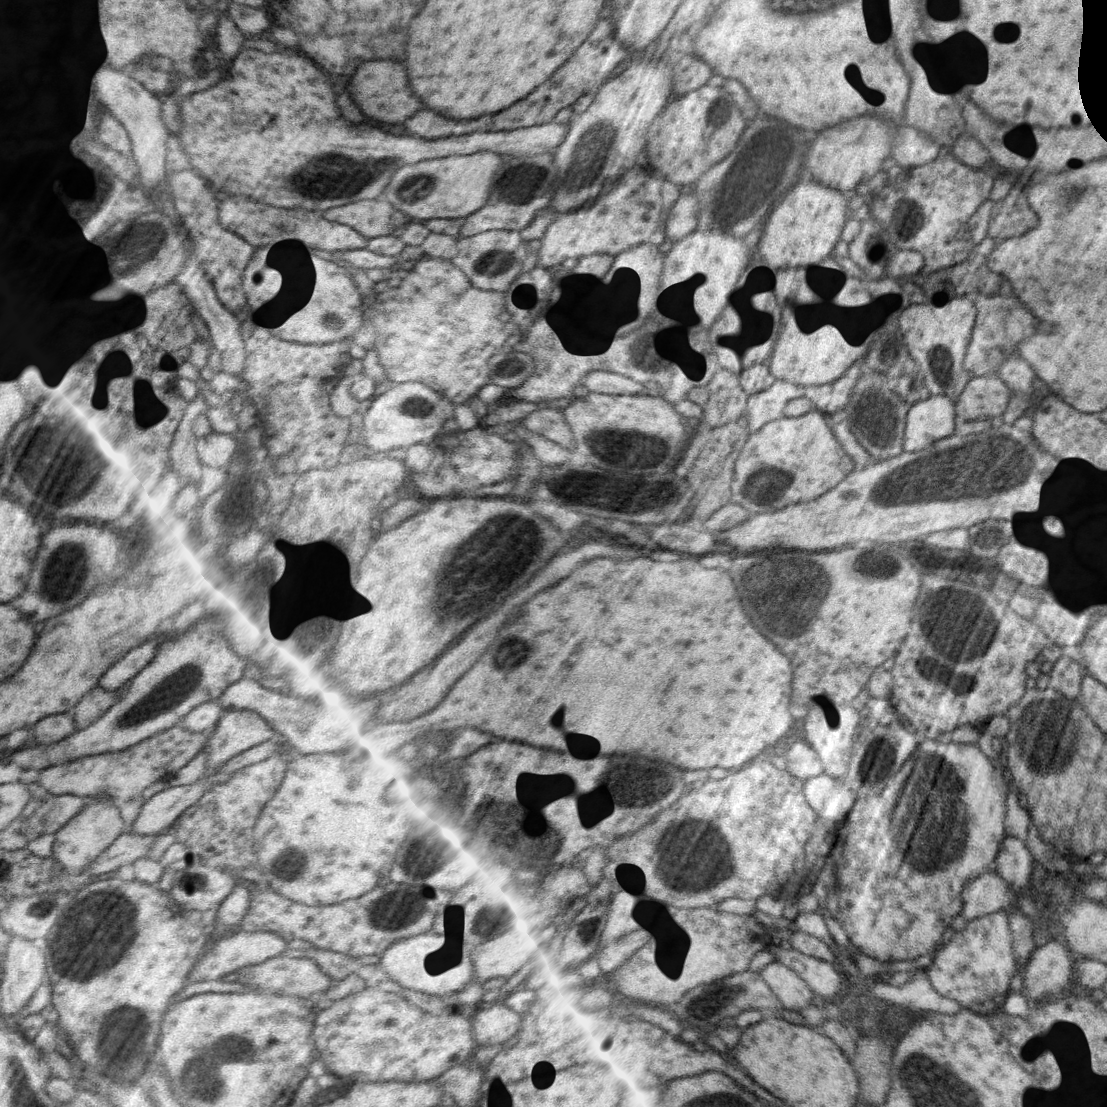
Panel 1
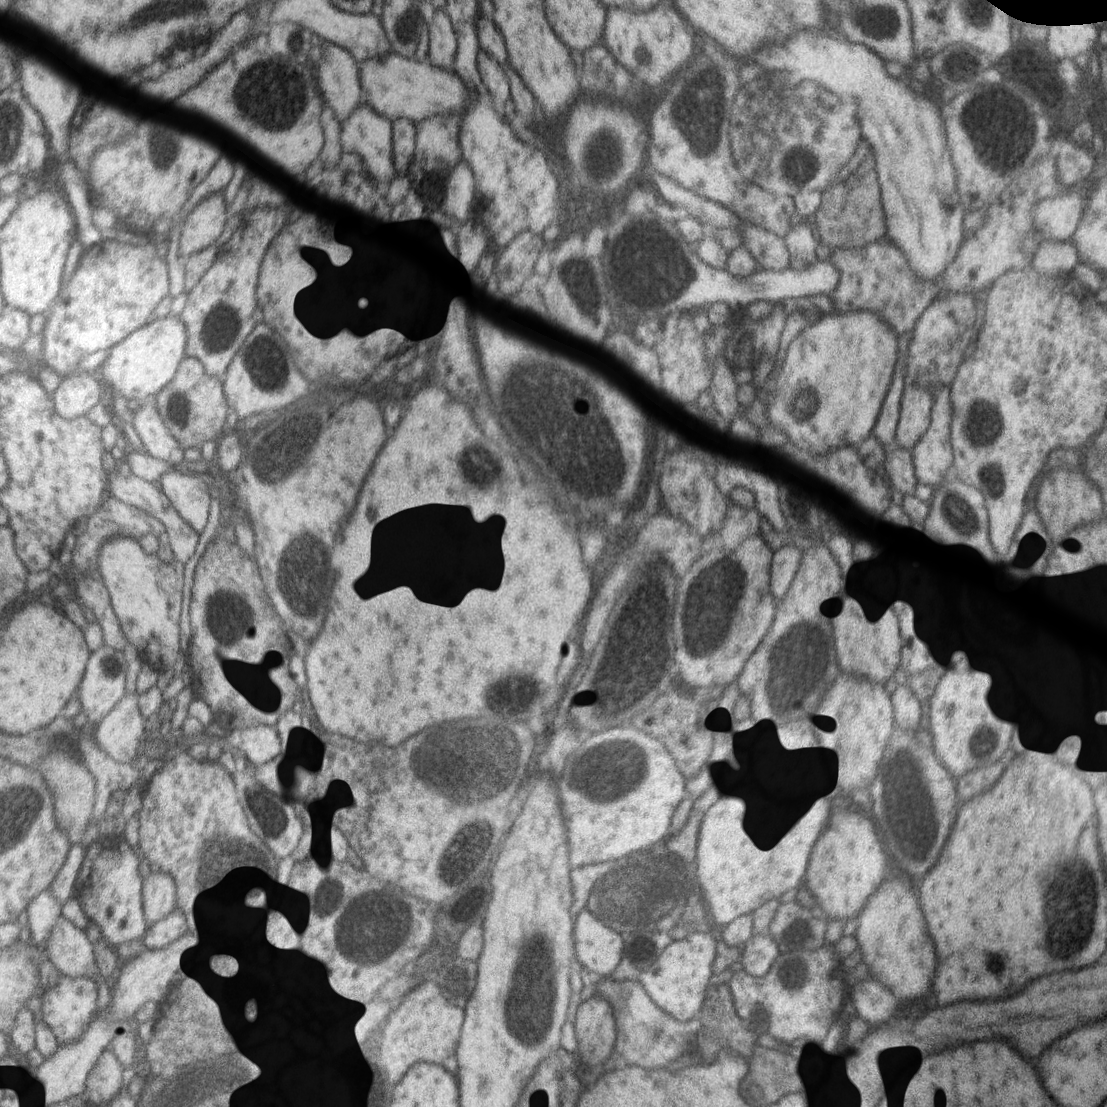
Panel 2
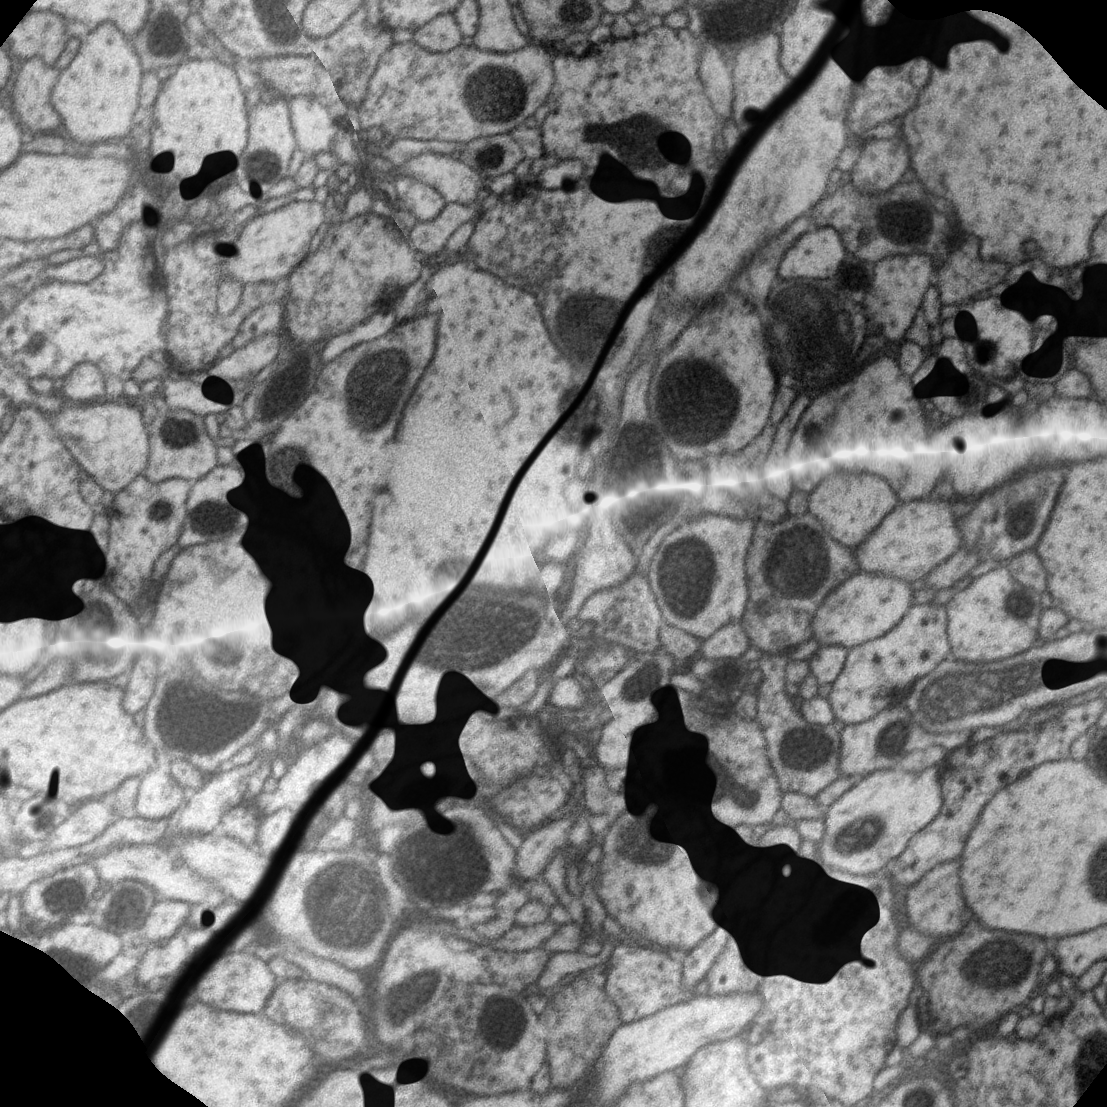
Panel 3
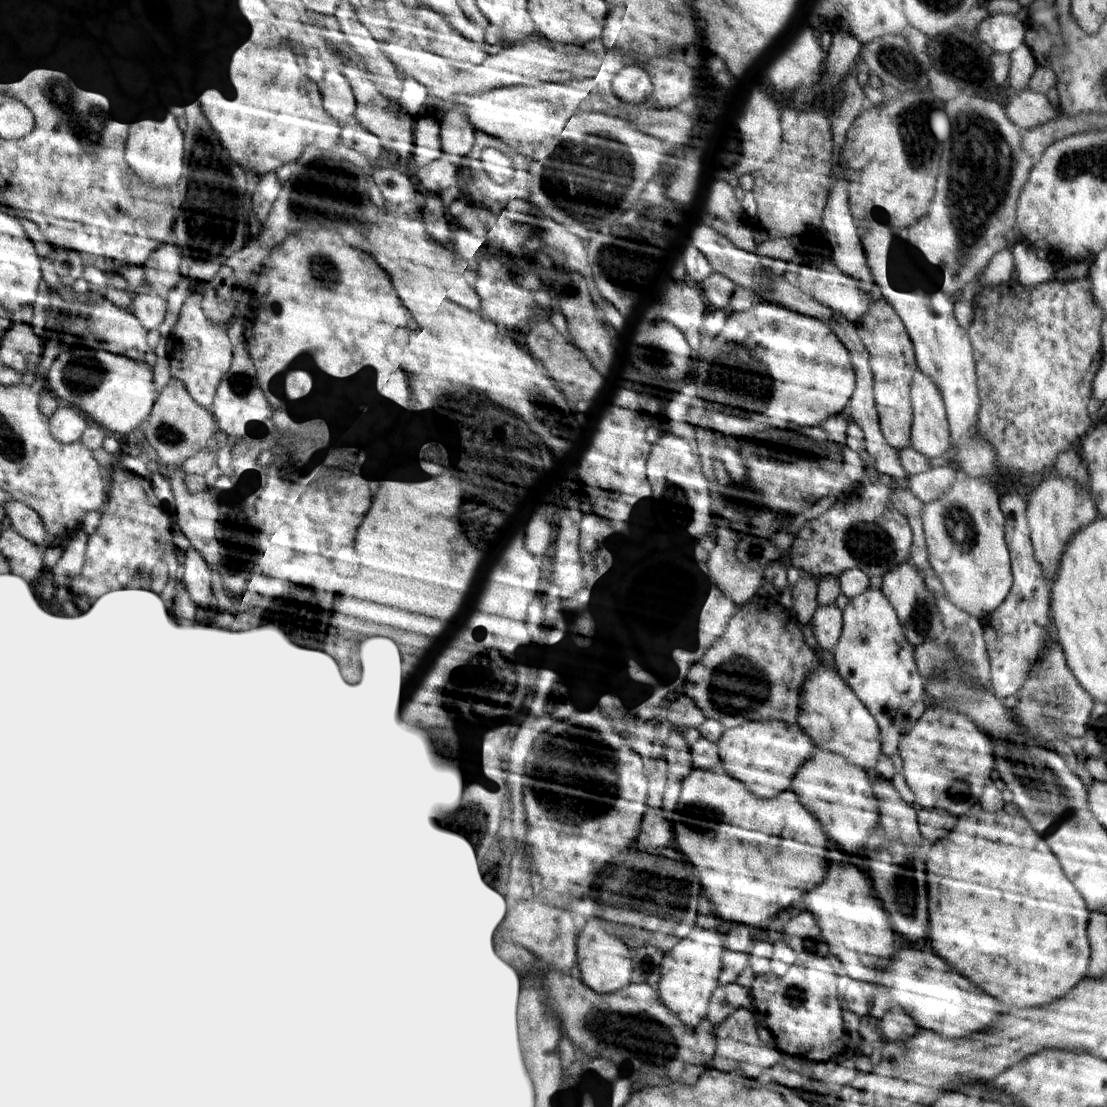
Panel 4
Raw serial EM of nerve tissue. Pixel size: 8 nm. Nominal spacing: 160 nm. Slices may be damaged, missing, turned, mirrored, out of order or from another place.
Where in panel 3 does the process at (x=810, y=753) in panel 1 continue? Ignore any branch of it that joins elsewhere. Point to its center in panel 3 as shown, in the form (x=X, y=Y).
(x=428, y=237)

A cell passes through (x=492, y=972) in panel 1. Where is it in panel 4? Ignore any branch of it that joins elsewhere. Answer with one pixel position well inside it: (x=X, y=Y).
(x=197, y=515)

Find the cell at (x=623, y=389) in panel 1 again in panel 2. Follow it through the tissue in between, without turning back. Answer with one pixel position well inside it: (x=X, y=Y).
(x=784, y=564)

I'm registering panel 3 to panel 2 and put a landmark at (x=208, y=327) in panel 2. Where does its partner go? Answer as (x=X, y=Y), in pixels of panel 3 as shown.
(x=150, y=519)

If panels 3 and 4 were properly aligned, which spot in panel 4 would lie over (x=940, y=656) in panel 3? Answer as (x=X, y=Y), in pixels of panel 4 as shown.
(x=920, y=695)

